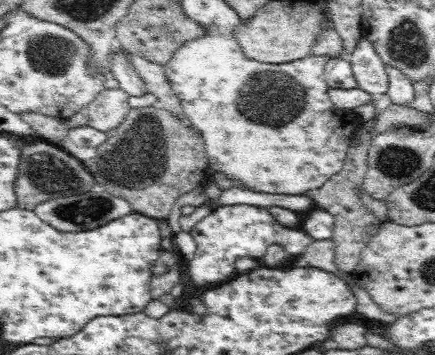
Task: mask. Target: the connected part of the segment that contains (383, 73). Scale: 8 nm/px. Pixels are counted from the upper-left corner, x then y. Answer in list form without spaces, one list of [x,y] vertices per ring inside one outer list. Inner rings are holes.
[[[364,38],[358,42],[358,48],[350,55],[344,55],[352,63],[354,77],[359,88],[375,97],[387,94],[389,90],[389,72],[385,64]]]

